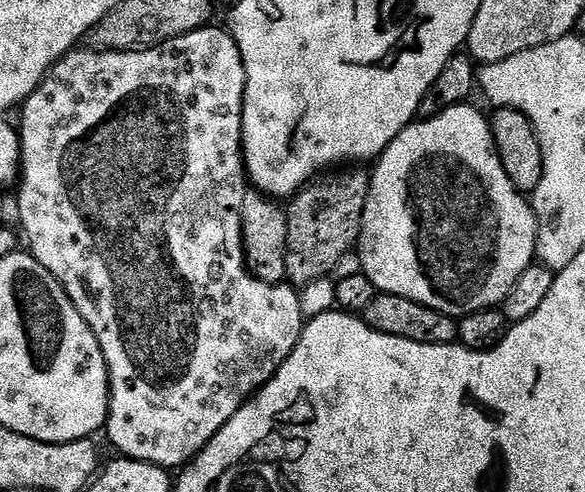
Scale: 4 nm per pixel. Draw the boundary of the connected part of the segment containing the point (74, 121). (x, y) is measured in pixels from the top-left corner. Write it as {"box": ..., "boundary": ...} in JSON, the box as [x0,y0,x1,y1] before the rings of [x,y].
{"box":[17,27,305,470],"boundary":[[[215,27],[198,28],[196,32],[167,40],[157,48],[141,48],[138,52],[100,52],[98,50],[79,52],[80,50],[72,50],[51,67],[51,71],[37,86],[37,90],[33,90],[30,98],[23,101],[21,105],[23,117],[20,118],[19,124],[17,123],[19,155],[21,157],[21,175],[17,181],[19,220],[23,223],[21,232],[23,236],[24,234],[27,235],[28,245],[26,244],[26,247],[31,255],[35,257],[37,262],[41,262],[41,266],[45,266],[45,270],[49,270],[49,274],[53,274],[53,278],[57,278],[59,284],[63,285],[63,289],[69,294],[75,309],[81,314],[81,318],[85,318],[85,322],[93,330],[93,334],[101,346],[101,354],[105,354],[107,373],[111,383],[111,405],[107,411],[105,433],[107,432],[108,438],[111,439],[112,446],[119,451],[116,453],[120,457],[149,462],[168,470],[179,470],[190,464],[202,452],[204,446],[218,434],[221,426],[225,426],[229,422],[229,418],[233,418],[233,414],[237,414],[237,410],[241,410],[243,404],[247,403],[259,389],[266,386],[275,377],[280,366],[293,354],[305,327],[305,317],[301,310],[299,292],[287,282],[281,284],[261,282],[248,270],[247,259],[243,257],[241,202],[245,202],[245,194],[249,190],[249,176],[243,163],[243,99],[245,98],[248,81],[245,78],[243,49],[237,46],[234,35],[230,31],[222,32],[221,29]]]}

